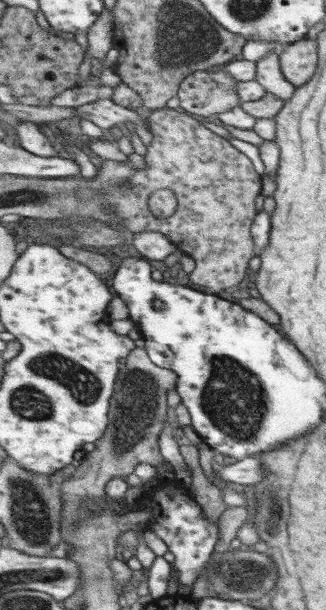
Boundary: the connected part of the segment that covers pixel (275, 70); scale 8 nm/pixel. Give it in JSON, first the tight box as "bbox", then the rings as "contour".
{"bbox":[257,50,297,102],"contour":[[[280,50],[273,52],[259,62],[257,81],[263,84],[268,91],[290,102],[296,94],[297,86],[290,82],[283,73],[281,54]]]}

